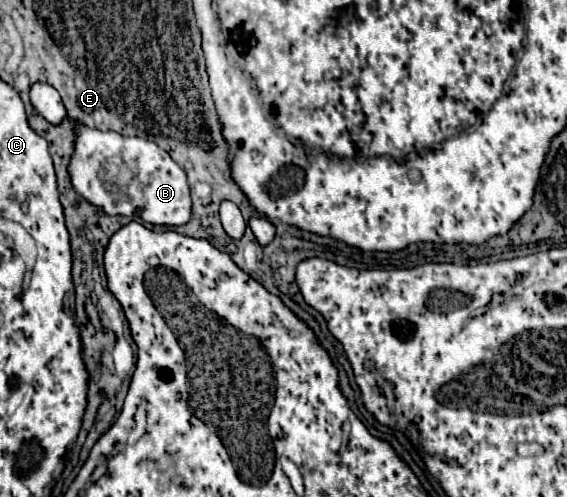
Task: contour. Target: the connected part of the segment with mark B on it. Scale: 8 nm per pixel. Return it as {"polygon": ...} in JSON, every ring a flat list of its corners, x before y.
{"polygon":[[75,124,75,144,69,158,69,178,77,194,105,214,137,216,149,224,181,226,191,218,191,196,185,172,155,142,129,138]]}

